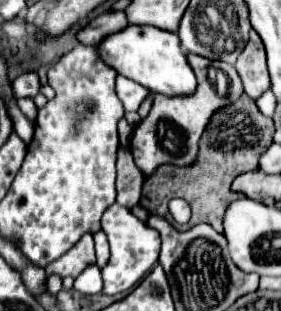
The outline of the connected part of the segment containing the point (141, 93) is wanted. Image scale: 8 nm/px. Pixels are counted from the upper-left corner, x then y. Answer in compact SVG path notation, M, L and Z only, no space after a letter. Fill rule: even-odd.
M122 75L116 77L116 93L124 105L124 111L138 111L142 101L152 93L150 89L144 89L136 81L130 81Z

